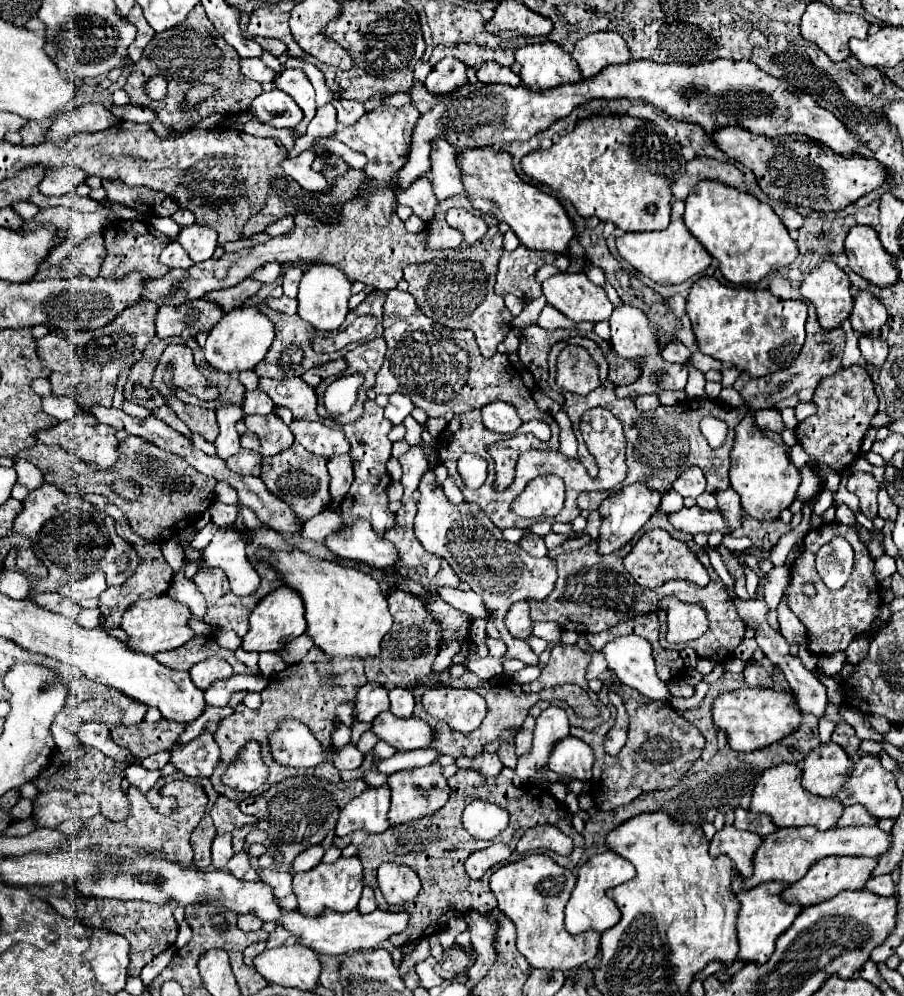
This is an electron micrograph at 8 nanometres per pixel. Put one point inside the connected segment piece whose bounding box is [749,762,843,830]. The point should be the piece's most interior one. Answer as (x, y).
(778, 792)

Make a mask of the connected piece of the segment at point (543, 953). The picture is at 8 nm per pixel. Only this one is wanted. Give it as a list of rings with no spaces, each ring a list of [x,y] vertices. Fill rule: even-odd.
[[[529,854],[523,860],[505,864],[491,876],[491,890],[497,898],[497,908],[509,916],[517,928],[517,950],[533,968],[571,970],[591,960],[599,948],[597,932],[569,934],[563,928],[563,906],[575,888],[575,874],[555,864],[547,854]]]

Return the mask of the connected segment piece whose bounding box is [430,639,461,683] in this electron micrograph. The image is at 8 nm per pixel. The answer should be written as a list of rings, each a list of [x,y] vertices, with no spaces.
[[[456,639],[439,651],[432,668],[432,673],[435,675],[435,678],[430,680],[430,682],[434,683],[437,675],[451,665],[452,658],[460,651],[460,648],[460,640]]]

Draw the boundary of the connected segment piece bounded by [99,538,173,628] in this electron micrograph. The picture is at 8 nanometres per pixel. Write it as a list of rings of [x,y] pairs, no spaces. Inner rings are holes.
[[[129,538],[129,542],[131,542],[133,548],[137,550],[141,562],[139,562],[137,570],[131,574],[131,578],[127,578],[121,586],[109,586],[109,588],[99,596],[99,610],[101,610],[101,624],[99,624],[99,626],[101,626],[101,628],[119,626],[123,612],[125,612],[133,602],[137,602],[139,598],[153,598],[153,596],[165,594],[167,588],[169,588],[169,584],[171,584],[171,578],[173,578],[173,570],[171,570],[171,566],[165,562],[163,552],[161,552],[161,548],[159,548],[157,542],[147,544],[147,542],[141,540],[141,544],[137,544],[133,538]]]

